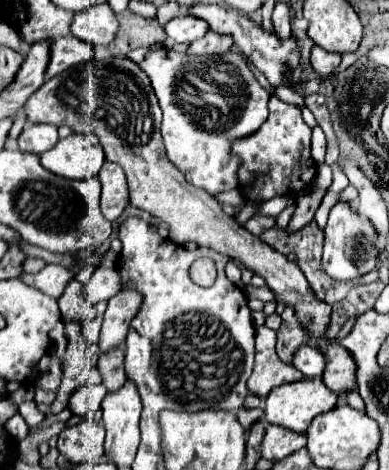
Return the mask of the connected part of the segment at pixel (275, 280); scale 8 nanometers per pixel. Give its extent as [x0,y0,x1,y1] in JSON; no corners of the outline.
[23,57,355,397]

